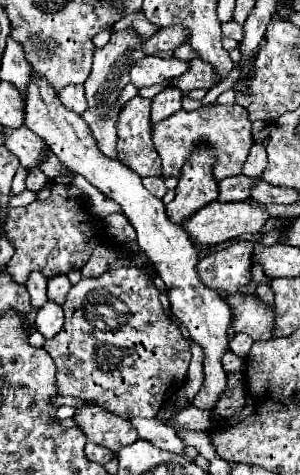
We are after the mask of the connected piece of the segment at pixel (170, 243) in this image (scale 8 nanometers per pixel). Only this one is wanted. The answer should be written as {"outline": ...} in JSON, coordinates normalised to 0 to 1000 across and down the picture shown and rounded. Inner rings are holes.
{"outline":[[[100,154],[100,175],[87,187],[87,267],[160,301],[167,318],[207,339],[213,352],[280,368],[320,398],[333,398],[353,415],[387,423],[407,436],[413,453],[433,461],[440,478],[460,491],[460,520],[500,541],[533,587],[567,604],[573,659],[593,667],[607,684],[627,688],[640,718],[680,731],[687,798],[647,840],[647,857],[707,865],[713,848],[753,819],[753,781],[740,777],[733,752],[760,739],[753,697],[767,684],[767,646],[713,613],[700,613],[700,604],[687,604],[673,587],[660,587],[660,524],[633,512],[607,478],[567,469],[547,444],[547,427],[533,419],[513,419],[513,411],[473,389],[467,368],[427,356],[413,343],[347,331],[327,318],[313,288],[300,284],[293,259],[273,255],[260,238],[240,238],[220,225],[207,225],[180,183],[167,183],[167,175],[153,175],[153,166],[127,162],[120,154]]]}

